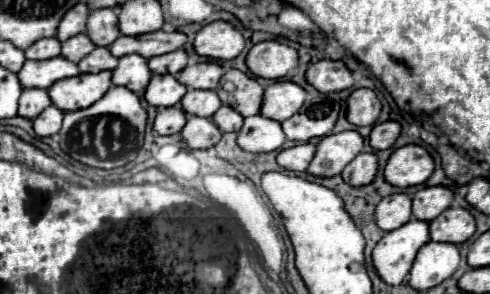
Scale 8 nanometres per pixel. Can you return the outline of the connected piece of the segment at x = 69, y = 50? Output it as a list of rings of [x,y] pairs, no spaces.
[[[80,33],[80,35],[74,35],[72,39],[64,41],[62,43],[62,57],[78,63],[80,59],[84,59],[96,45],[90,41],[90,37],[86,33]]]

